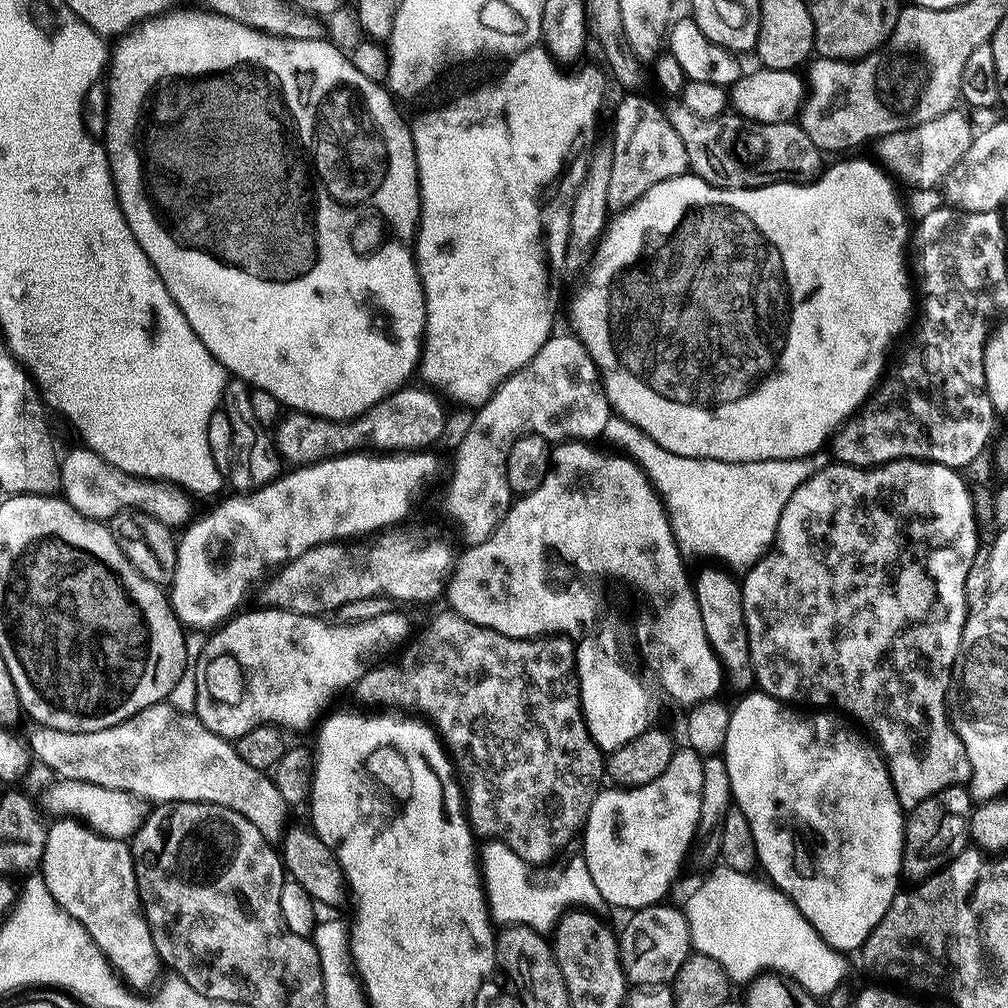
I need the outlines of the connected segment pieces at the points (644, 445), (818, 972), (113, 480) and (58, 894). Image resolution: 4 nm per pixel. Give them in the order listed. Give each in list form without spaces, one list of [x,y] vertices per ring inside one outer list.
[[[615,414],[606,422],[602,440],[632,460],[648,476],[668,513],[681,553],[688,558],[709,556],[712,559],[709,561],[719,562],[732,570],[751,568],[771,549],[782,510],[786,502],[790,502],[790,494],[794,494],[802,482],[822,467],[821,457],[816,454],[795,456],[789,460],[755,460],[745,464],[670,454],[670,450],[658,446],[654,438],[631,424],[626,417]]]
[[[737,872],[724,876],[708,876],[688,896],[688,905],[683,905],[684,917],[688,920],[688,935],[693,949],[701,956],[714,958],[718,966],[726,970],[729,981],[751,981],[754,977],[771,970],[791,978],[804,991],[817,998],[827,998],[845,981],[845,957],[831,948],[810,926],[810,922],[794,906],[789,896],[773,886],[767,879],[755,880],[755,875]]]
[[[87,446],[79,447],[65,456],[63,453],[60,460],[62,496],[70,506],[74,506],[74,510],[78,510],[78,514],[91,520],[107,522],[120,512],[144,512],[173,530],[183,529],[193,519],[193,497],[179,484],[131,476],[118,470],[118,466],[110,466],[110,462],[103,460],[97,452],[90,451]]]
[[[60,818],[47,829],[42,875],[56,905],[70,914],[100,947],[109,965],[136,988],[144,988],[161,969],[150,926],[140,906],[131,847],[123,840],[99,836],[85,824]]]

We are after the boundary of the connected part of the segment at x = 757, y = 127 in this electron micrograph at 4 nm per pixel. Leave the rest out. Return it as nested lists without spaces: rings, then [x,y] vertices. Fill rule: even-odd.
[[[668,98],[662,107],[670,126],[682,138],[682,146],[686,146],[688,167],[697,176],[701,176],[707,184],[716,188],[761,188],[771,184],[811,184],[822,171],[822,153],[810,142],[810,138],[800,129],[799,123],[757,124],[754,120],[745,120],[735,114],[715,116],[709,120],[700,120],[698,114],[686,110],[683,99]]]

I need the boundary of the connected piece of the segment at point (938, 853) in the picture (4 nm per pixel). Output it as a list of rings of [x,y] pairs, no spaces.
[[[953,786],[930,794],[926,802],[918,802],[907,813],[904,821],[904,853],[902,872],[912,882],[924,880],[940,871],[948,861],[969,847],[968,823],[972,817],[974,801],[964,786]]]

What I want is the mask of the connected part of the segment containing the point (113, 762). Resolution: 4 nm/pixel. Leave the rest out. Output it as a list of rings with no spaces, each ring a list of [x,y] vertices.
[[[161,702],[150,706],[146,710],[142,710],[138,714],[134,714],[130,718],[126,718],[122,722],[118,722],[118,726],[110,726],[106,730],[94,730],[93,732],[63,732],[62,730],[54,730],[53,728],[33,727],[33,732],[26,739],[27,747],[30,749],[31,755],[36,756],[61,780],[81,780],[82,782],[90,782],[94,786],[106,786],[114,790],[122,790],[129,792],[135,796],[140,796],[149,802],[190,802],[197,801],[202,804],[221,804],[230,810],[234,810],[238,814],[242,814],[242,818],[246,818],[250,822],[254,822],[254,826],[258,826],[258,831],[262,834],[262,838],[266,838],[268,843],[276,846],[281,843],[282,837],[286,832],[286,825],[289,823],[288,811],[290,805],[284,800],[282,794],[279,793],[273,777],[267,771],[255,768],[254,766],[246,766],[246,762],[242,762],[242,758],[238,758],[235,743],[229,742],[224,737],[214,734],[210,730],[206,730],[206,726],[195,714],[179,712],[171,707],[167,702]]]

